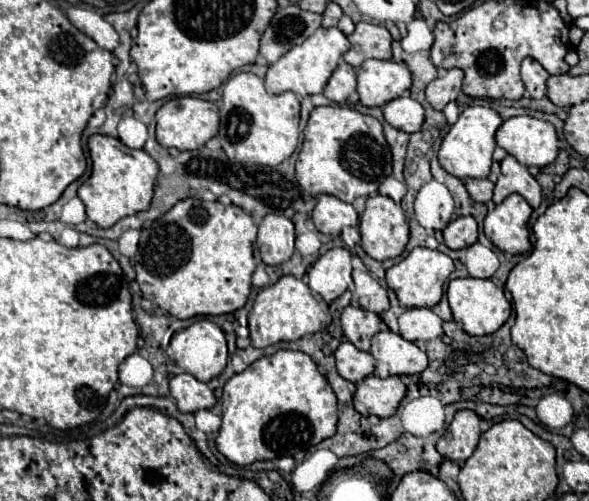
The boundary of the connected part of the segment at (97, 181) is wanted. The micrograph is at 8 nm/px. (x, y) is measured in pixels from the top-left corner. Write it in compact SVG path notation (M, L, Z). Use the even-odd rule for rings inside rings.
M92 135L88 139L92 157L92 175L80 185L78 197L86 205L86 215L98 227L112 227L118 219L146 211L154 193L154 179L158 177L156 161L142 149L130 149L116 137Z

